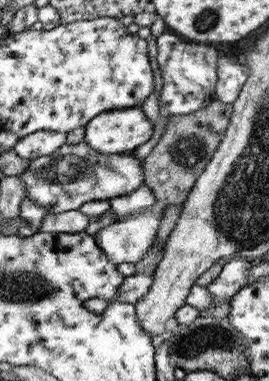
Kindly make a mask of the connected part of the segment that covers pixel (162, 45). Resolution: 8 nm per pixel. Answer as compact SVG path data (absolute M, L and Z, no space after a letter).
M163 33L157 38L158 69L164 79L159 93L160 106L171 115L188 115L197 109L206 108L216 100L215 87L218 81L215 45L198 44L177 34Z

